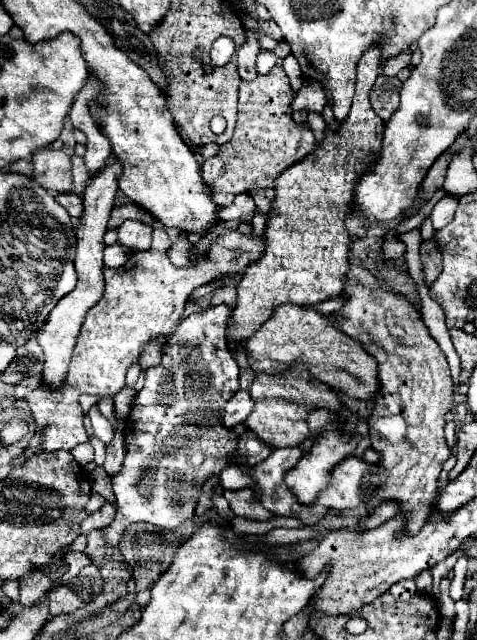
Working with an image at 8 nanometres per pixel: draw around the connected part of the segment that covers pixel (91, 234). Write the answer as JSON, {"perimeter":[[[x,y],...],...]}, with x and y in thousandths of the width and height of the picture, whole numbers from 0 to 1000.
{"perimeter":[[[229,247],[224,259],[212,263],[199,275],[191,275],[178,303],[174,303],[174,334],[170,334],[170,350],[161,356],[161,397],[157,397],[157,422],[161,422],[161,447],[153,456],[145,456],[136,466],[119,472],[111,481],[111,491],[78,513],[73,525],[82,541],[94,550],[94,572],[86,581],[86,603],[94,603],[103,613],[128,609],[136,600],[136,584],[149,566],[149,550],[157,541],[157,531],[166,525],[170,503],[178,500],[182,484],[212,466],[216,459],[216,366],[224,359],[224,347],[237,328],[241,303],[249,297],[245,291],[245,272],[254,272],[254,259],[245,259],[245,247]]]}

